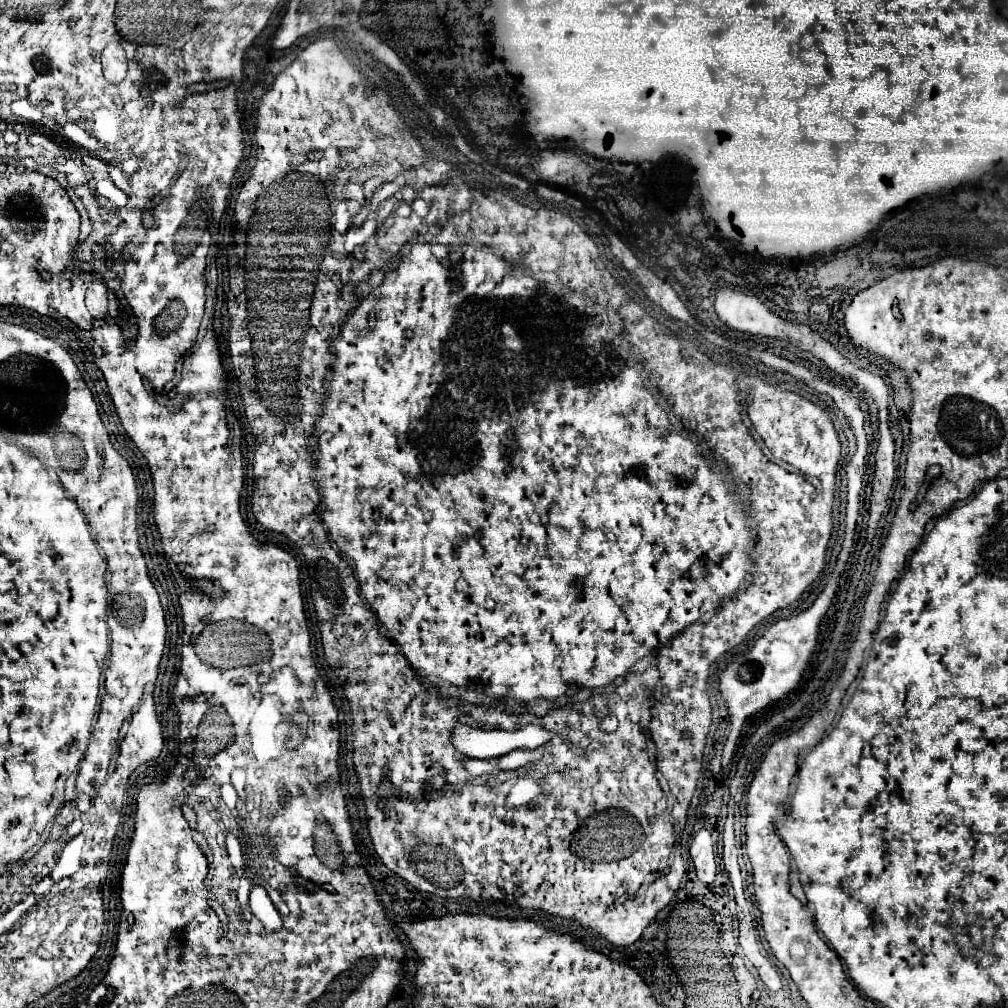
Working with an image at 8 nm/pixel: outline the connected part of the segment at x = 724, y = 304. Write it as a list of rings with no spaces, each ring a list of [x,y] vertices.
[[[720,289],[716,293],[716,313],[728,327],[732,327],[736,331],[744,331],[744,333],[750,333],[750,335],[778,337],[778,339],[796,343],[804,351],[814,353],[814,331],[806,323],[786,321],[786,319],[774,315],[758,297],[754,297],[750,293],[744,293],[740,289]]]

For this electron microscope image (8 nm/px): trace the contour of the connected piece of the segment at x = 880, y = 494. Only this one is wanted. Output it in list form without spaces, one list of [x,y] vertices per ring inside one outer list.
[[[878,409],[878,429],[880,431],[880,445],[878,449],[868,447],[868,453],[874,455],[876,451],[876,465],[874,465],[874,483],[872,483],[872,497],[870,497],[870,519],[867,522],[867,535],[861,553],[868,553],[875,536],[878,521],[888,501],[888,493],[896,479],[896,463],[894,463],[894,437],[890,430],[889,419],[880,423],[880,409]]]

